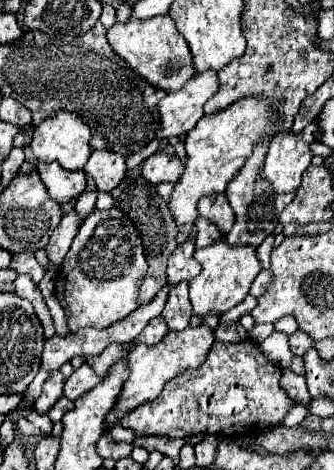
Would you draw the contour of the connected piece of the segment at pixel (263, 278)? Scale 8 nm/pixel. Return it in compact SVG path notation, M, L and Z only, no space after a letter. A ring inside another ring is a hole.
M269 269L261 270L255 280L253 280L253 286L251 286L251 292L249 292L249 294L251 294L251 296L255 296L255 298L259 298L259 296L265 292L265 288L267 288L269 280L271 280L271 272L269 272Z

